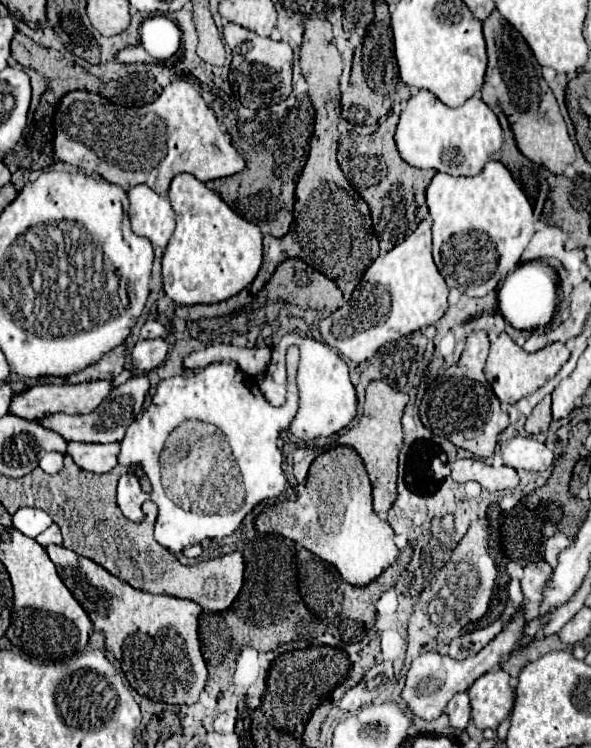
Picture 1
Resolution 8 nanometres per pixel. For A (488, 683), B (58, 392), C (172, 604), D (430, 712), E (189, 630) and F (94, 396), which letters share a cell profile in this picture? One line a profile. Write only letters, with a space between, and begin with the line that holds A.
A
B F
C E
D

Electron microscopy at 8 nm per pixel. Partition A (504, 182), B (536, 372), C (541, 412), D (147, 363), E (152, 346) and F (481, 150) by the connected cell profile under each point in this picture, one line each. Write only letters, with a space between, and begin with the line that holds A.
A
B
C
D E
F

